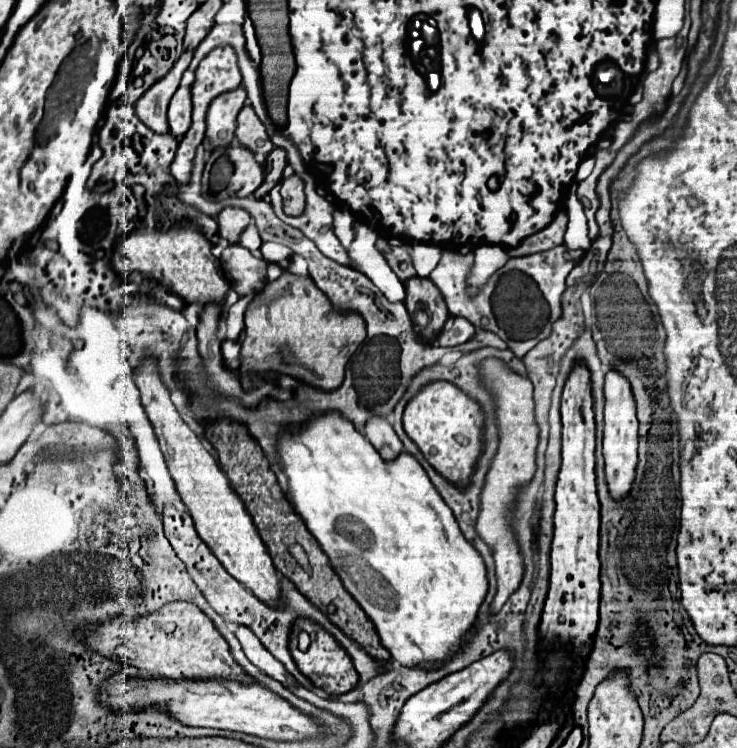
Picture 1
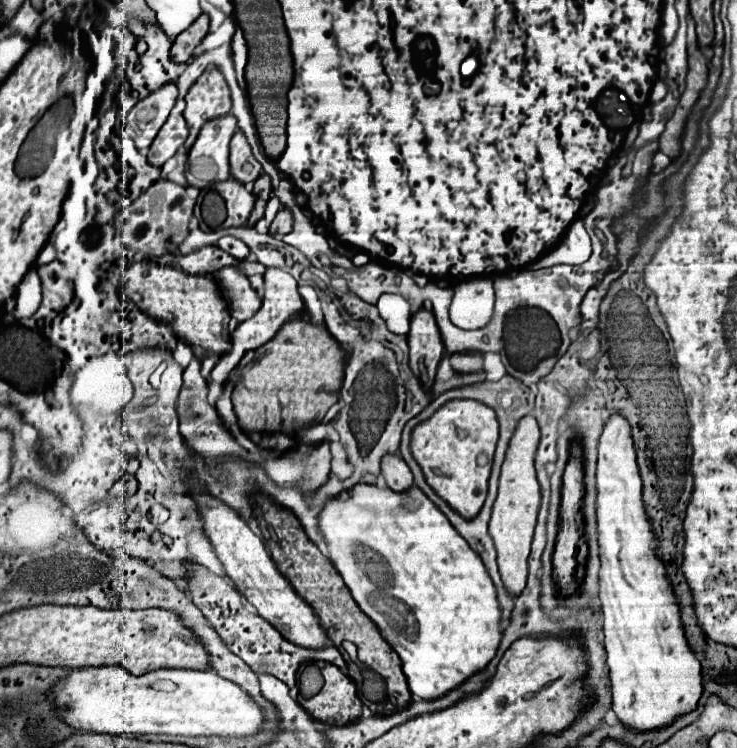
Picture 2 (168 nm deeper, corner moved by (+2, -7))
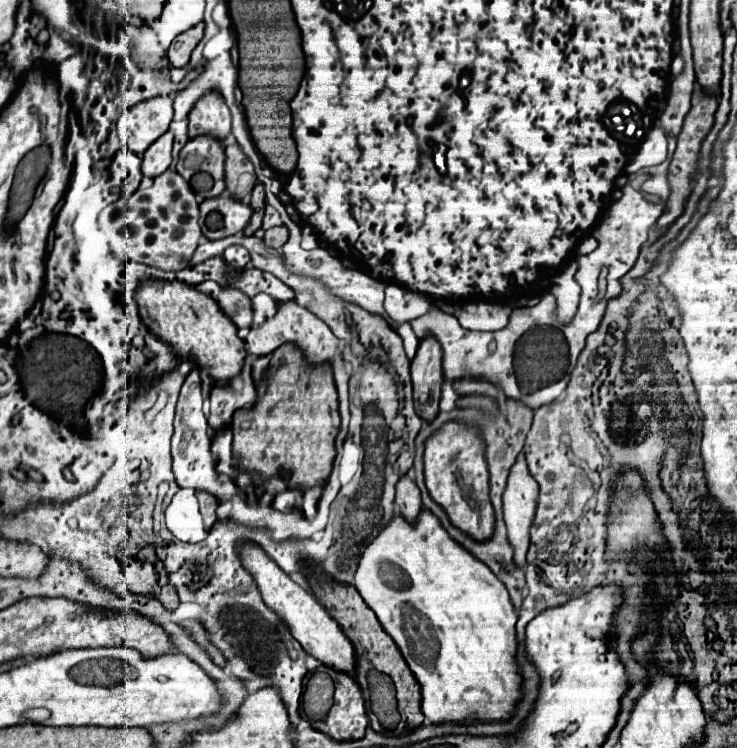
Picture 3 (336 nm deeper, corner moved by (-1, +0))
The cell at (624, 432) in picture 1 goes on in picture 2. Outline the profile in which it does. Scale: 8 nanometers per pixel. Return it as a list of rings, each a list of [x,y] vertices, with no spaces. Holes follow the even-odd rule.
[[[613,414],[603,428],[597,460],[597,534],[599,534],[599,598],[605,616],[605,650],[611,670],[613,712],[633,732],[651,732],[671,726],[679,716],[693,712],[703,694],[701,664],[687,644],[679,602],[657,554],[655,534],[643,506],[641,476],[635,460],[631,428],[623,416]]]

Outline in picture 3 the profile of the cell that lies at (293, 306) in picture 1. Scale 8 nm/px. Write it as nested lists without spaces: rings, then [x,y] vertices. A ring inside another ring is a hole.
[[[280,345],[276,351],[284,353],[284,363],[280,363],[264,381],[260,381],[256,403],[250,409],[238,409],[232,417],[234,455],[242,457],[240,469],[244,471],[260,471],[264,479],[284,471],[288,473],[290,487],[306,489],[328,479],[336,455],[334,439],[340,427],[340,415],[332,365],[310,365],[296,345]]]

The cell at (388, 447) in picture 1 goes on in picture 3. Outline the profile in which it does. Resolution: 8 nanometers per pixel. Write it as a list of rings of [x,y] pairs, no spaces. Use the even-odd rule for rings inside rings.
[[[400,477],[398,485],[396,485],[396,509],[402,517],[406,517],[408,521],[414,521],[422,509],[422,501],[420,501],[420,489],[418,485],[414,485],[414,479]]]

